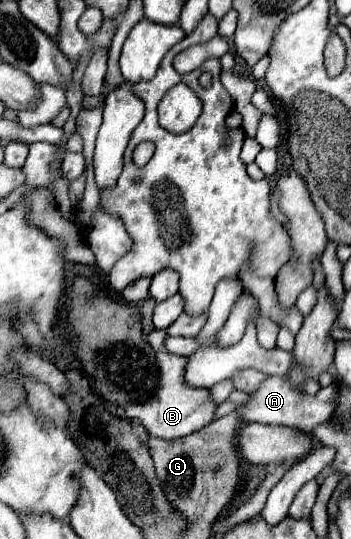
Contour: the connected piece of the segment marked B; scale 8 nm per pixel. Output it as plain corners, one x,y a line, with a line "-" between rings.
165,351
155,353
157,367
159,367
159,379
151,393
141,403
129,403
125,405
125,417
127,419
139,419
147,433
151,437
159,439
179,439
189,433
199,431
207,423
213,421
213,413
217,409
215,403
211,403
207,389
191,389
183,383
183,369
185,369
185,357
179,355
167,355

